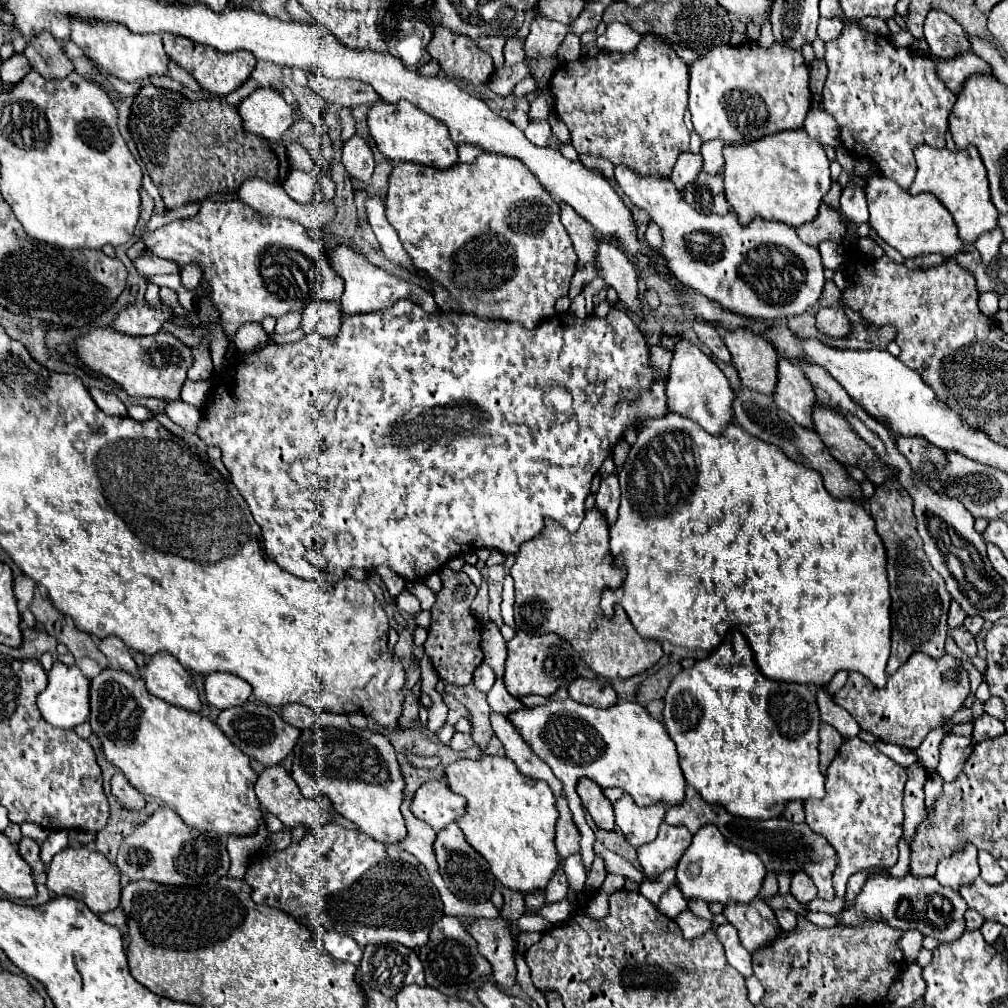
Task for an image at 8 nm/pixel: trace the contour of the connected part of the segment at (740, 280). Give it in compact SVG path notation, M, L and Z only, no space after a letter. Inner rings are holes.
M616 166L616 182L662 228L662 254L674 278L716 300L726 310L762 320L782 320L804 314L824 290L824 264L818 248L800 242L796 230L782 222L752 220L742 228L734 212L726 216L700 214L688 206L668 178L646 178Z

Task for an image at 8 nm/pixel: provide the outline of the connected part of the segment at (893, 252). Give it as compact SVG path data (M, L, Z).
M872 228L870 230L870 236L884 250L885 254L890 257L895 263L902 264L904 262L904 257L896 249L886 244L886 242L884 242Z

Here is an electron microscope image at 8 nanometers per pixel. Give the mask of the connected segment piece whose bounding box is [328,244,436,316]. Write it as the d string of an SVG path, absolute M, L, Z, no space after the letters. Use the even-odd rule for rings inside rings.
M348 244L328 246L328 256L330 256L330 264L332 264L334 272L344 280L344 294L340 298L342 316L388 310L400 298L408 298L408 300L424 306L426 310L434 308L434 312L436 312L436 302L434 302L434 298L432 298L432 294L428 290L424 290L422 286L418 286L414 282L406 282L406 280L402 280L402 278L398 278L398 276L394 276L394 274L390 274L390 272L374 266L372 262L366 260L366 256L362 256L352 246L348 246Z

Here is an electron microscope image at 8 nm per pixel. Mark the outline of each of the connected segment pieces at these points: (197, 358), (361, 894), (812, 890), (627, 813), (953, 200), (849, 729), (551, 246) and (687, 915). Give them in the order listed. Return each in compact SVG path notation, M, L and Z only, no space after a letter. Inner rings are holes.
M194 346L194 364L189 368L187 377L192 381L202 381L212 376L213 363L207 346Z
M338 824L324 826L324 830L316 830L316 834L306 834L300 842L292 842L288 848L272 856L254 859L244 880L252 888L252 900L256 904L280 908L294 916L296 922L306 926L312 934L316 930L348 934L360 948L384 942L400 942L408 948L420 948L428 942L432 926L444 916L438 888L432 884L426 868L412 854L400 846L380 844L358 830L348 830Z
M798 872L798 874L792 876L790 894L802 904L810 904L816 898L816 886L804 872Z
M624 794L614 804L614 814L616 814L616 826L622 830L628 844L638 848L656 838L658 828L664 822L666 808L662 804L640 808L628 794Z
M918 146L914 150L914 156L916 156L918 172L908 192L912 196L922 194L922 192L934 194L942 202L942 206L952 216L956 216L958 236L962 238L964 244L974 244L980 234L986 234L996 228L998 210L990 200L986 170L976 148L968 148L964 152L950 152L946 148L938 150L930 146Z
M818 690L816 702L818 702L818 708L820 708L820 718L826 724L834 726L844 738L852 738L852 736L856 736L860 732L858 722L844 708L840 708L838 704L834 704L832 696L828 692Z
M482 152L472 164L456 164L448 170L400 162L390 174L384 204L386 218L398 232L412 262L440 282L468 314L536 328L542 318L554 316L556 300L568 294L578 258L560 222L560 204L514 158Z
M690 910L682 912L676 916L676 924L680 926L682 934L686 940L694 940L694 938L700 938L706 934L706 930L712 928L712 924L708 920L702 920L698 916L694 916Z

